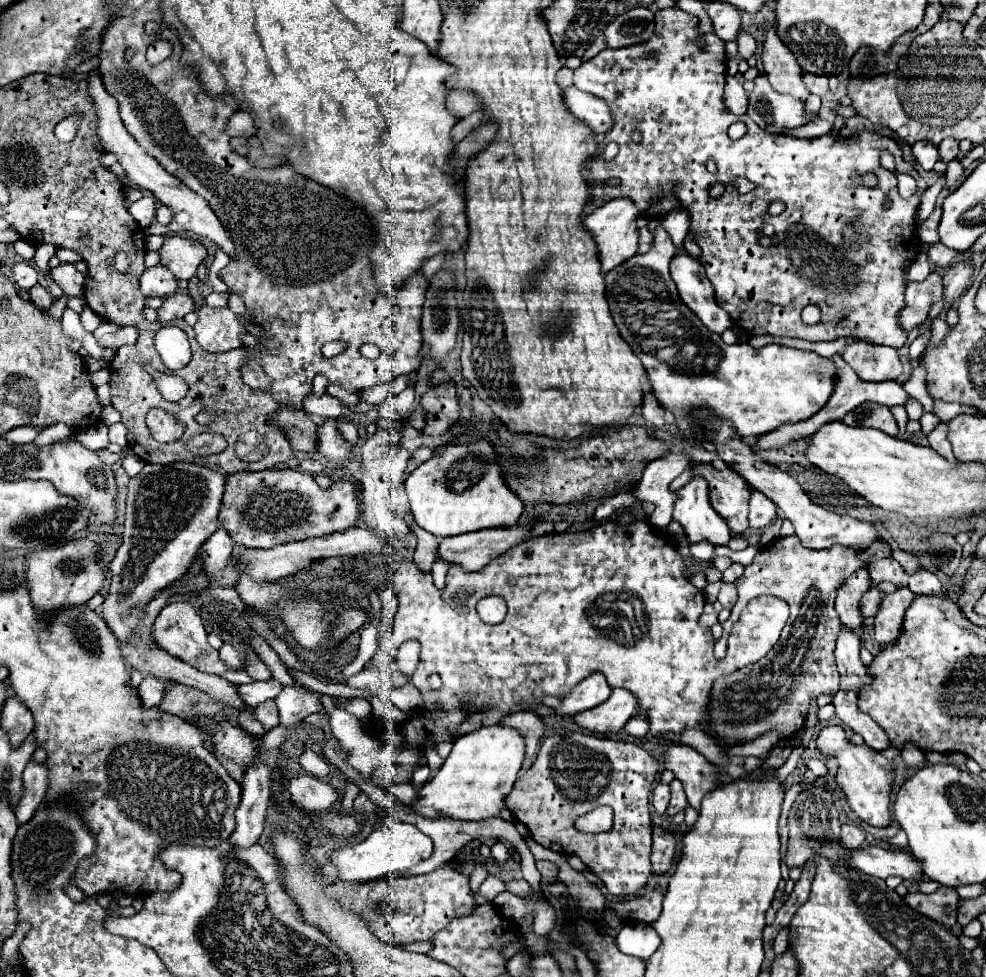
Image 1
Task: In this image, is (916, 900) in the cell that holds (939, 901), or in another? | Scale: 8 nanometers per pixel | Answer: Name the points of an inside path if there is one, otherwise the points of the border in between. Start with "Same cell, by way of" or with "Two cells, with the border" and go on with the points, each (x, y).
Same cell, by way of (919, 897)

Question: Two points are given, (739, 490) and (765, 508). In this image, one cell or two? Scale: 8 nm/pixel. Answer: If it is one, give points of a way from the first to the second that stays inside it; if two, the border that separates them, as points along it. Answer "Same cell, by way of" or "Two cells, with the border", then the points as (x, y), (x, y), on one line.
Two cells, with the border (749, 527), (748, 516), (749, 499), (751, 498), (751, 488)

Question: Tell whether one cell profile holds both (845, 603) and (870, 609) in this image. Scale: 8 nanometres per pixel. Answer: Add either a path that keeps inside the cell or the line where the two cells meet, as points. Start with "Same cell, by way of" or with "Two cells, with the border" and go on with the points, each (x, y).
Two cells, with the border (863, 619), (863, 615), (859, 611), (859, 603), (862, 596), (874, 584)

